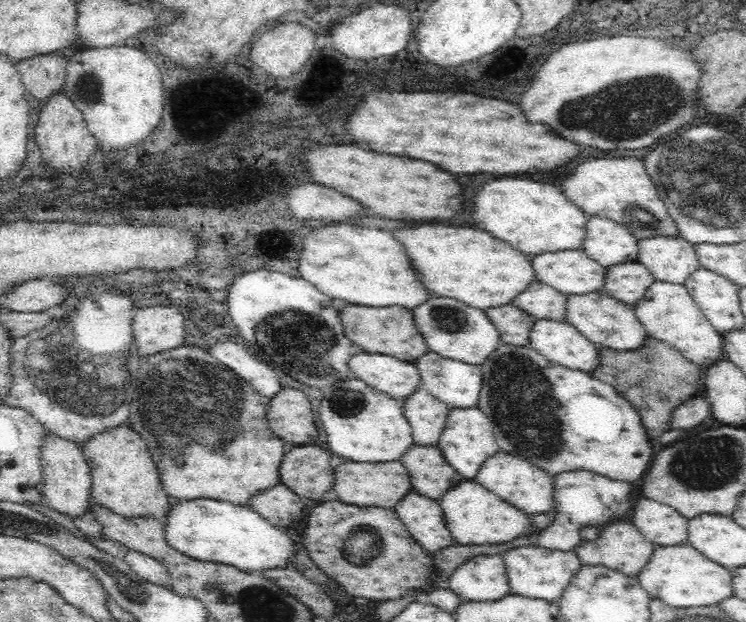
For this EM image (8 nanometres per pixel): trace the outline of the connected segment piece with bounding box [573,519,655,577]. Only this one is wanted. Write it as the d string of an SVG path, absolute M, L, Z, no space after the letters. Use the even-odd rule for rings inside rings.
M617 519L610 521L599 529L596 540L579 540L573 549L580 564L584 566L608 566L614 570L622 571L630 577L636 577L638 572L650 560L655 545L644 538L644 535L630 522Z

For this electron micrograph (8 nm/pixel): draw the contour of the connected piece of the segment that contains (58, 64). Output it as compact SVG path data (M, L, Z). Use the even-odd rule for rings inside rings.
M54 51L17 61L18 74L35 105L63 88L68 56L68 52Z

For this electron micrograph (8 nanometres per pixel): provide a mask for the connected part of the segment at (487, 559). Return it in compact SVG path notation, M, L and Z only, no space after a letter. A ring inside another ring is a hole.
M478 555L462 563L446 581L446 587L463 601L498 600L510 593L502 555Z

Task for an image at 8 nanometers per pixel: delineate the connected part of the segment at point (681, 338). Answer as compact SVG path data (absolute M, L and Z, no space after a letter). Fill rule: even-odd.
M654 280L644 297L635 302L633 309L648 337L667 342L694 365L707 367L725 358L722 335L702 314L701 308L683 285Z

